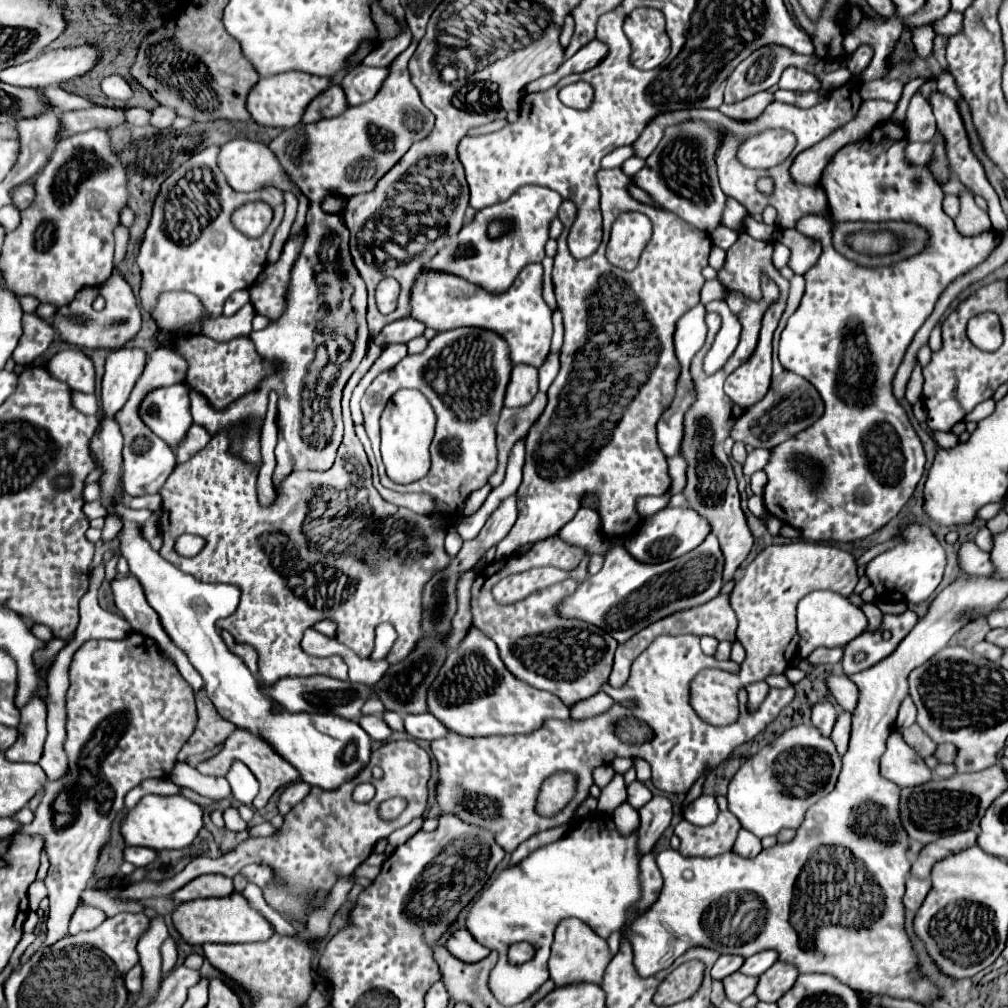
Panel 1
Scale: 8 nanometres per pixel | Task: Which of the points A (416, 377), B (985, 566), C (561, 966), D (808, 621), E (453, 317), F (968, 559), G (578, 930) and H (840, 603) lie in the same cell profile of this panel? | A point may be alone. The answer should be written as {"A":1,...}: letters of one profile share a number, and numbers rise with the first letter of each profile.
{"A":1,"B":2,"C":3,"D":4,"E":5,"F":2,"G":3,"H":4}

